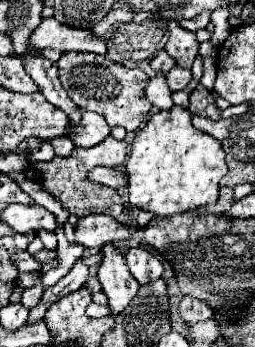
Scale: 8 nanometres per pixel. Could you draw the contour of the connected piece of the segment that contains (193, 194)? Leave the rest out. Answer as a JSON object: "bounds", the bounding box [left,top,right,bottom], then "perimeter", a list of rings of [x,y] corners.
{"bounds":[125,106,227,216],"perimeter":[[[173,106],[171,110],[155,112],[145,128],[135,132],[125,170],[129,174],[127,190],[133,206],[151,210],[157,216],[173,216],[195,206],[215,204],[219,180],[227,174],[227,164],[221,142],[195,130],[187,108]]]}

